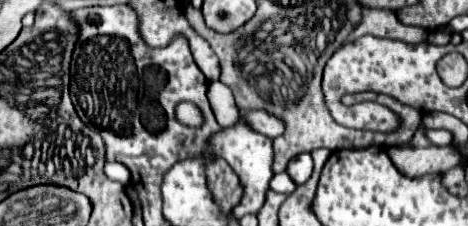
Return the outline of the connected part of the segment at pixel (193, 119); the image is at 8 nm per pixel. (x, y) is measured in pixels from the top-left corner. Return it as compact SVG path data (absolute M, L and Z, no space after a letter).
M182 102L178 104L176 108L176 118L186 124L186 126L200 126L202 124L202 114L200 110L194 106L194 104L188 104L188 102Z

